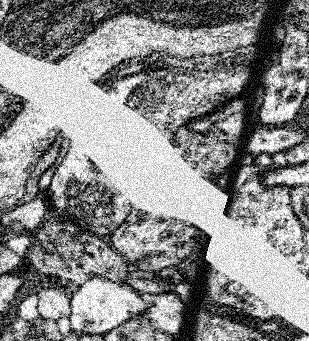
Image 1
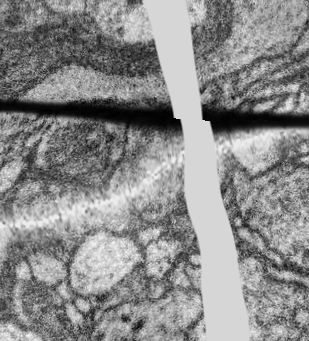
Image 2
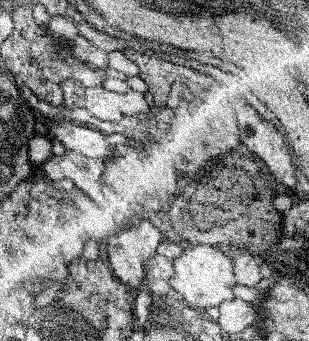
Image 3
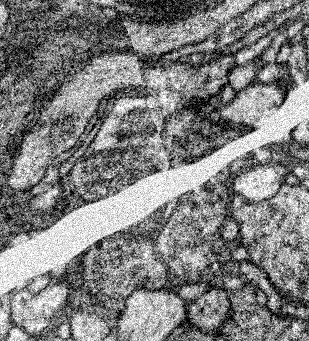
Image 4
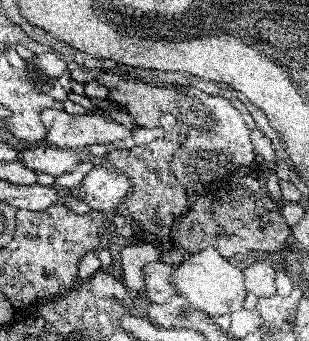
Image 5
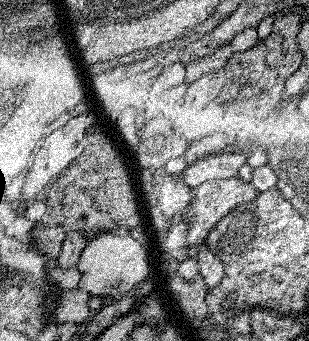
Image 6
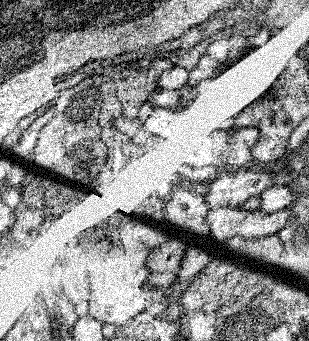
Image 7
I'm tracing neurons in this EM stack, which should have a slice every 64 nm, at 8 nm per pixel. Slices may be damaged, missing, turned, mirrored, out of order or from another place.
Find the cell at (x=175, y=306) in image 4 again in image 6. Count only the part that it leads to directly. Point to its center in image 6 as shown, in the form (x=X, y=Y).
(x=112, y=265)

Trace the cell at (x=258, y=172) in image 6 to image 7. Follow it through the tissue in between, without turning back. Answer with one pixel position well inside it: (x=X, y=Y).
(x=276, y=198)

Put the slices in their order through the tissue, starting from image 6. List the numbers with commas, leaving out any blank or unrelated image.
6, 3, 7, 5, 1, 2, 4

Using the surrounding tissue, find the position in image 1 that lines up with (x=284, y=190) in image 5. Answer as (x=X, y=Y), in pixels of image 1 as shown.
(x=23, y=218)

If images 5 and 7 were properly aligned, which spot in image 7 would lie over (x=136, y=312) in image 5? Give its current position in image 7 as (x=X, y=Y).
(x=196, y=294)

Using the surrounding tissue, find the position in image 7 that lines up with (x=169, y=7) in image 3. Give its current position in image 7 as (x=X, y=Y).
(x=118, y=13)

